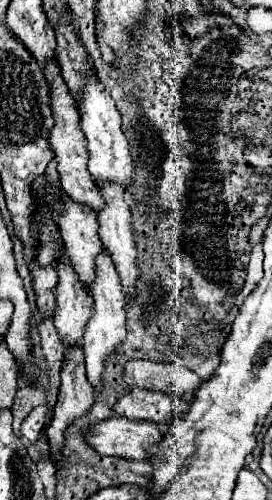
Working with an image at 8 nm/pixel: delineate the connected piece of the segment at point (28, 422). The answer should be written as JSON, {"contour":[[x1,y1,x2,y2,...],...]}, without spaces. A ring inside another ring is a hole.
{"contour":[[38,406,38,408,34,408,34,410,26,416,26,420,24,420,22,426,20,426,20,436,22,436,24,440,28,440,28,442,32,442,32,444,38,440,42,428,50,422,46,410,48,410,46,406]]}

